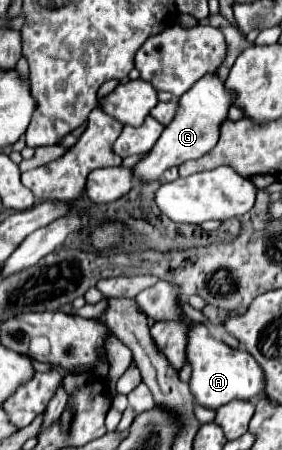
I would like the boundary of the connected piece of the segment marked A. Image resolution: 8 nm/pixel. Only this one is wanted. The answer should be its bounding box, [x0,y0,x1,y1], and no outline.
[186,323,266,409]

